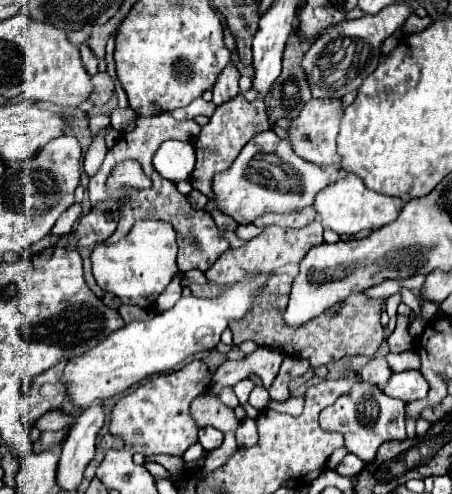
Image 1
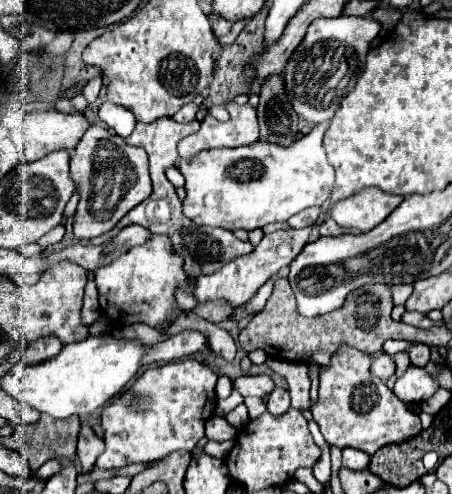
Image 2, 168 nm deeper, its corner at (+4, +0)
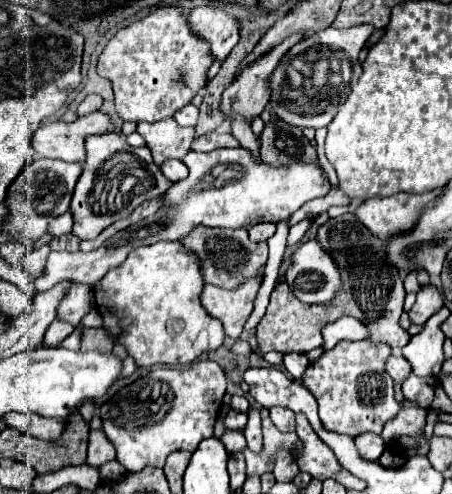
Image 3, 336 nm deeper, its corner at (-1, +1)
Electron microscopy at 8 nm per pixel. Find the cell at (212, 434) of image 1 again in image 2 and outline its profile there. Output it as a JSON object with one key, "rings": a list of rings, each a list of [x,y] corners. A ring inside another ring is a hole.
{"rings":[[[212,416],[212,418],[206,422],[206,438],[208,438],[208,440],[224,442],[224,440],[236,438],[236,434],[238,434],[236,428],[230,426],[224,416]]]}

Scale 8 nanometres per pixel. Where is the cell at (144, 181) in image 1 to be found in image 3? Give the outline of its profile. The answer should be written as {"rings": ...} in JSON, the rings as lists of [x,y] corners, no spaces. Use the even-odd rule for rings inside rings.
{"rings":[[[109,131],[103,135],[87,137],[87,159],[83,173],[75,185],[71,213],[73,213],[73,235],[79,239],[95,239],[103,229],[115,221],[129,217],[135,207],[143,201],[163,195],[173,183],[163,177],[161,169],[153,163],[147,147],[131,147],[125,135]]]}

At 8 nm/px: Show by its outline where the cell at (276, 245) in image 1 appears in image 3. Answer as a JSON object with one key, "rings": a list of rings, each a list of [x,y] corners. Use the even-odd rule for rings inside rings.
{"rings":[[[263,269],[255,279],[241,283],[241,287],[233,291],[227,291],[215,285],[203,287],[201,305],[205,307],[207,313],[211,313],[211,317],[223,323],[223,329],[231,339],[239,339],[245,327],[245,321],[253,311],[253,303],[261,287],[261,281],[263,281]]]}

